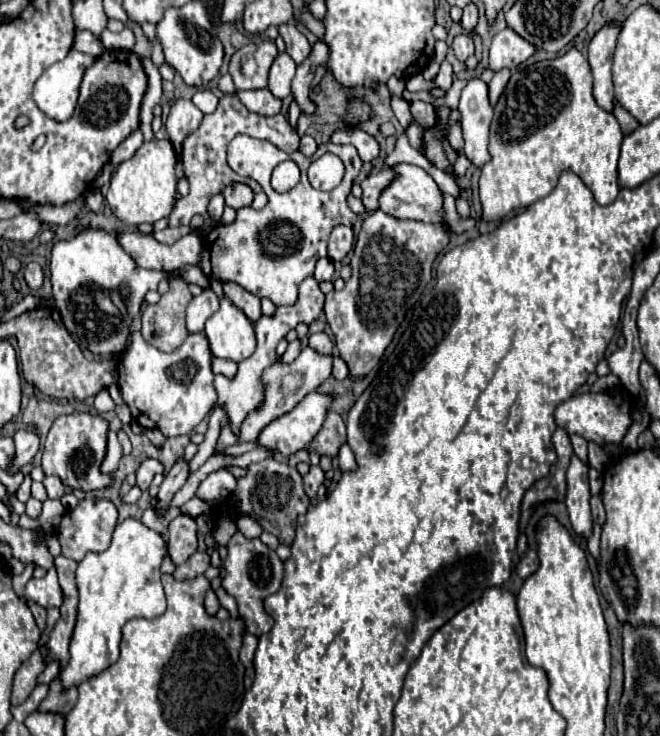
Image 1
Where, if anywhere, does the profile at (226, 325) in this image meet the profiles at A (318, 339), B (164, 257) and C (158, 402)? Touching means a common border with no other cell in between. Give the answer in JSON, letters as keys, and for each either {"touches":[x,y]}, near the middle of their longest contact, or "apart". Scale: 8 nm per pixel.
{"A":"apart","B":"apart","C":{"touches":[208,343]}}

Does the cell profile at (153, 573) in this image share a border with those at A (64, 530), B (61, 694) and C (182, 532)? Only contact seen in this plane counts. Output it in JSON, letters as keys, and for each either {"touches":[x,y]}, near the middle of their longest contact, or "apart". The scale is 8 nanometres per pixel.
{"A":{"touches":[105,549]},"B":{"touches":[63,685]},"C":{"touches":[167,544]}}

